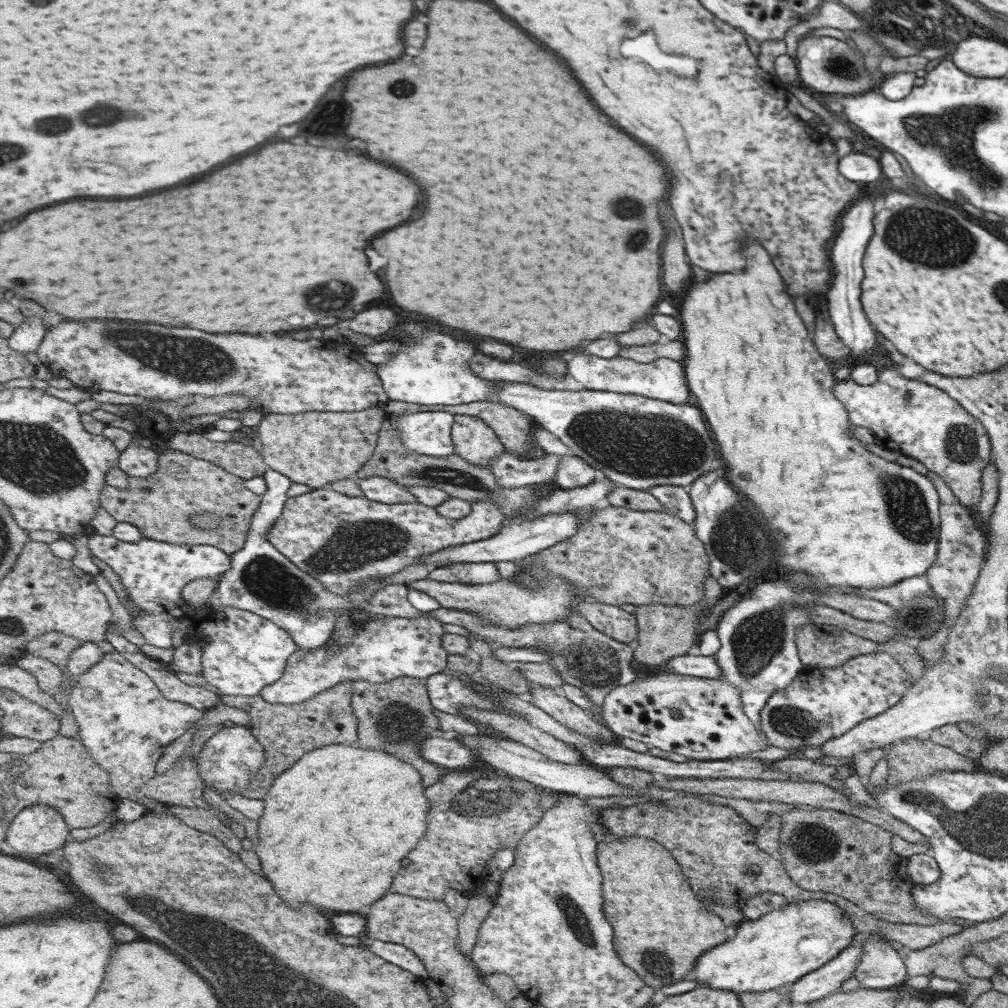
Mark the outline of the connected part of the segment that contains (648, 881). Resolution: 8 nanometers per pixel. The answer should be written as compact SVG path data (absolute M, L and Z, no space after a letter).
M608 835L598 844L598 867L603 870L603 910L607 910L607 922L615 926L615 950L655 990L683 980L685 974L690 976L695 958L727 938L720 916L705 910L695 900L673 858L666 847L641 835Z

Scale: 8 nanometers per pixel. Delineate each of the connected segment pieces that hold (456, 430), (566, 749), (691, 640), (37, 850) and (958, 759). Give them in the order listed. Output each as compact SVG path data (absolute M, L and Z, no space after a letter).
M454 414L450 439L454 454L473 466L486 468L491 460L504 453L503 445L493 430L474 416Z
M467 709L464 713L467 719L476 720L482 726L489 726L491 730L498 732L502 738L522 743L531 750L538 751L555 762L569 765L583 764L583 758L570 745L553 738L545 731L532 726L522 718L515 718L503 712L491 712L491 710Z
M711 576L704 582L704 595L699 603L691 606L669 606L668 604L638 604L633 616L637 622L636 640L633 644L632 660L645 666L665 664L674 656L689 653L698 642L701 632L697 631L701 616L726 594L726 590Z
M51 805L26 806L12 821L7 842L25 854L47 854L71 839L63 813Z
M928 736L904 739L898 748L884 749L882 759L887 759L889 769L886 782L888 784L918 780L919 777L933 774L938 770L973 771L978 768L978 761L956 754L949 748L935 745Z

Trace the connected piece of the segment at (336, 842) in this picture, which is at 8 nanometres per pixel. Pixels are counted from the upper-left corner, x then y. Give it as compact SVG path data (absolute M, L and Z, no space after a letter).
M331 745L327 747L319 747L317 750L303 755L299 762L293 768L282 772L275 780L266 798L266 812L261 820L261 830L259 832L259 842L255 844L255 852L259 854L261 862L263 862L263 870L267 872L267 878L273 882L275 890L281 894L281 898L285 898L293 908L299 908L299 904L303 902L311 902L317 904L319 908L325 910L337 910L338 912L355 912L363 913L369 906L379 900L387 888L391 886L393 876L397 874L397 870L401 868L401 860L405 858L405 854L417 844L417 840L425 834L427 830L427 817L430 802L425 795L425 786L422 784L422 775L415 767L412 767L405 760L397 758L385 751L379 750L361 750L354 745Z

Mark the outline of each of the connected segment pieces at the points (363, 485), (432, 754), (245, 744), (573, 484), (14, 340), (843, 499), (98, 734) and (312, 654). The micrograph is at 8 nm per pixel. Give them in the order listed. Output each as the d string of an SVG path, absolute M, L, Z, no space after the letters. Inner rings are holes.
M365 475L364 478L353 478L363 497L373 502L383 504L399 504L400 502L416 502L416 498L403 487L389 478L381 478L379 475Z
M429 737L422 742L422 748L423 756L448 770L470 769L473 766L473 760L477 757L455 739Z
M227 724L217 734L214 734L205 744L203 751L195 757L206 786L220 792L227 790L237 795L241 795L258 777L266 760L266 748L262 746L262 742L259 742L251 727L237 724Z
M577 455L559 457L552 483L561 490L578 489L587 486L593 480L593 468Z
M33 316L23 318L26 321L15 327L8 342L22 355L31 354L31 352L37 353L48 333L48 328L43 324L41 318L33 318Z
M747 242L745 252L751 254L751 262L747 264L747 270L743 270L741 274L709 274L703 282L689 282L689 286L682 294L681 308L676 312L683 331L681 341L684 344L685 356L681 365L686 383L691 396L697 400L697 407L705 418L710 434L715 434L715 442L719 442L723 462L727 468L727 478L731 478L731 484L739 492L743 492L763 512L769 528L781 528L781 530L771 530L775 542L787 544L779 548L779 552L785 554L787 558L799 560L799 562L783 562L785 570L793 570L797 574L807 572L811 580L819 579L824 585L841 588L845 586L851 589L879 589L909 577L925 576L928 568L934 564L933 560L937 560L935 546L938 546L937 504L939 500L933 490L933 484L910 467L903 467L896 462L879 458L879 455L867 449L865 443L852 436L853 426L847 422L848 414L845 414L845 406L838 401L835 394L831 394L833 378L829 374L829 366L825 358L817 352L809 334L805 332L805 326L795 312L793 300L791 296L787 296L785 284L779 278L777 270L773 268L769 254L757 242ZM799 444L807 444L805 448L821 448L821 450L795 450Z
M117 650L105 654L101 662L79 676L78 680L70 694L69 710L77 719L79 738L87 751L111 775L110 789L120 798L153 801L142 788L156 775L159 758L175 738L183 736L203 718L204 712L195 706L167 699L150 674L135 666Z
M430 614L415 618L387 616L381 621L354 623L355 636L350 645L343 646L342 652L335 653L325 645L316 650L298 648L287 663L285 674L261 692L267 703L299 705L311 698L338 686L341 682L359 679L369 684L381 684L409 677L424 680L433 674L446 671L446 653L442 637L441 622Z

